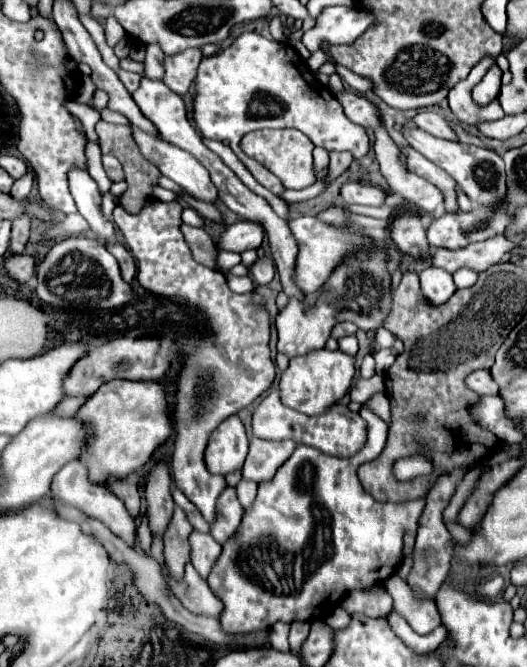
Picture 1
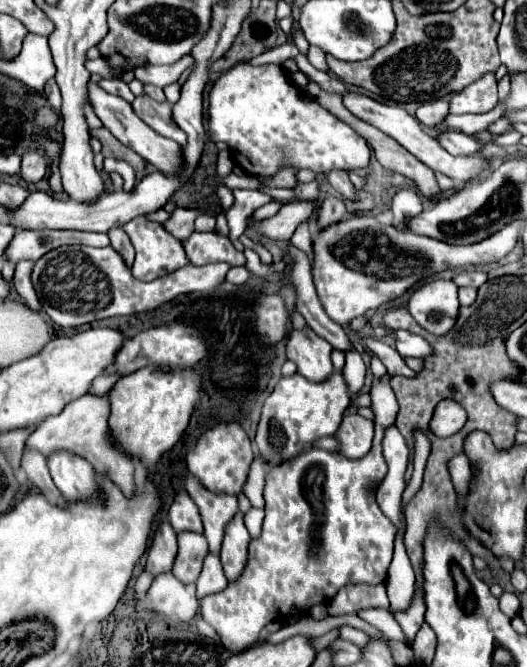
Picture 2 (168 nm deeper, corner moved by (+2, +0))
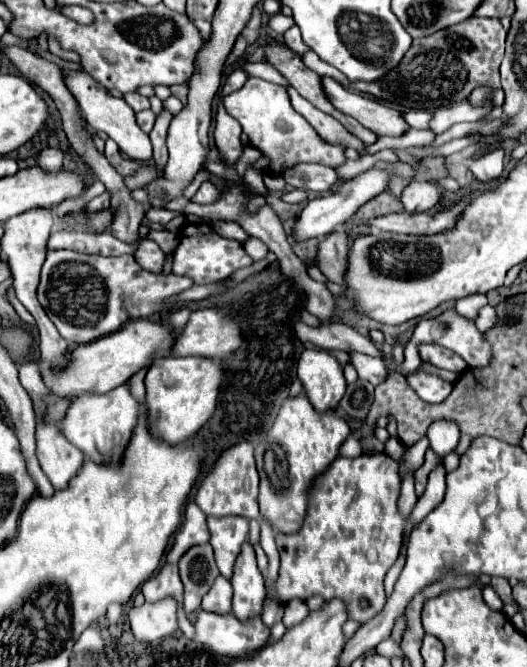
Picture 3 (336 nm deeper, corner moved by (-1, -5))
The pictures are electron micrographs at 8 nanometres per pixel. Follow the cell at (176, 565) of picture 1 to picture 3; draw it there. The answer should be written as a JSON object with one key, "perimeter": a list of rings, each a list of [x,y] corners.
{"perimeter":[[[192,546],[178,562],[180,578],[184,584],[184,610],[192,614],[200,608],[202,596],[210,590],[214,578],[220,574],[214,562],[212,546]]]}

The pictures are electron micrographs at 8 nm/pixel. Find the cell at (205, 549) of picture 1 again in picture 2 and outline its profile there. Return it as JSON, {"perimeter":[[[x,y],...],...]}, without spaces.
{"perimeter":[[[207,555],[205,563],[203,563],[203,571],[201,571],[199,581],[197,581],[197,599],[219,593],[225,587],[227,587],[227,579],[223,575],[221,561],[215,559],[215,555]]]}

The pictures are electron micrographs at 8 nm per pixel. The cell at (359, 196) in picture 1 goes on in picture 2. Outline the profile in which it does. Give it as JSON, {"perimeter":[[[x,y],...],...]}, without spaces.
{"perimeter":[[[333,169],[333,171],[329,171],[327,173],[327,181],[331,183],[331,187],[335,189],[335,191],[339,191],[343,197],[347,197],[347,199],[355,199],[355,187],[351,185],[351,181],[349,181],[349,175],[347,175],[347,171],[339,171],[339,169]]]}

